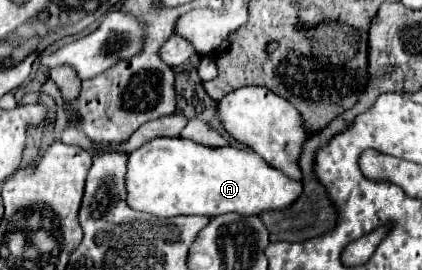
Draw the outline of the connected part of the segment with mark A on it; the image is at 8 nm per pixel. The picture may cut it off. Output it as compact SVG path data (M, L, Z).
M153 138L135 152L129 154L127 166L127 204L135 210L155 214L159 218L171 218L181 214L221 216L229 212L237 214L261 214L269 210L289 208L303 192L303 182L291 180L277 168L269 166L257 152L239 148L207 148L185 138Z

